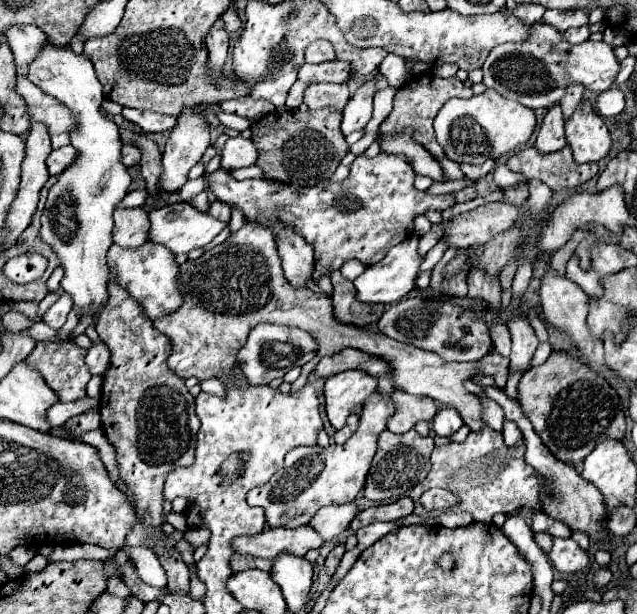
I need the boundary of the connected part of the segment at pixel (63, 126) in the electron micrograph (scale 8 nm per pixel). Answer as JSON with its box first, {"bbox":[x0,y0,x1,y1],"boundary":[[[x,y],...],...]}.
{"bbox":[16,73,74,135],"boundary":[[[24,73],[16,75],[16,91],[24,99],[30,119],[46,123],[50,135],[68,133],[70,127],[74,127],[74,121],[70,119],[70,111],[66,111],[60,103],[54,103],[54,99],[42,93]]]}

